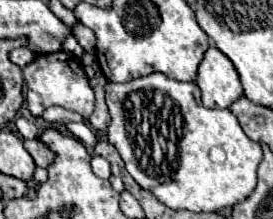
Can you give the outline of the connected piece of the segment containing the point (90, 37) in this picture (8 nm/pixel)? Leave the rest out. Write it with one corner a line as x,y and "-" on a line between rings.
79,23
79,25
73,29
73,33
75,33
75,37
79,39
79,43
81,43
81,47
83,47
85,51
89,51
89,53
95,51
95,35
93,35
91,29
87,29
87,27
83,27
83,25

